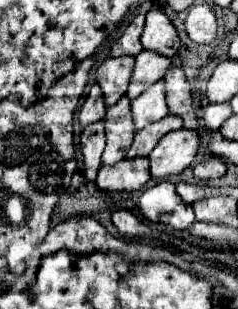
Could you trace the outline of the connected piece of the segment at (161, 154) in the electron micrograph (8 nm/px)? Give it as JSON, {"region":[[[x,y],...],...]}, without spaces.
{"region":[[[173,130],[165,134],[155,150],[149,154],[151,176],[155,180],[165,180],[169,176],[181,174],[193,164],[199,152],[199,132],[197,130]]]}

